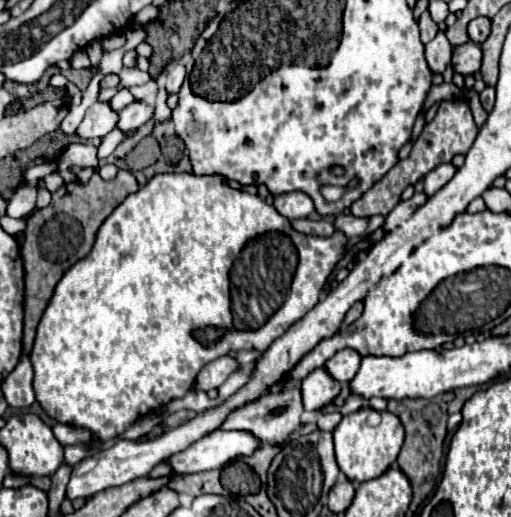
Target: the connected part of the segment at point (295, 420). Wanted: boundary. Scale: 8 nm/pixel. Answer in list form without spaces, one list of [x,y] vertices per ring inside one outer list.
[[[293,387],[289,391],[277,391],[277,393],[265,395],[263,399],[257,399],[255,403],[247,403],[247,407],[243,407],[243,411],[235,411],[235,415],[231,415],[231,419],[227,419],[227,423],[223,423],[221,429],[227,429],[227,431],[231,431],[231,429],[251,431],[263,443],[279,445],[299,427],[301,413],[303,413],[301,389]]]

